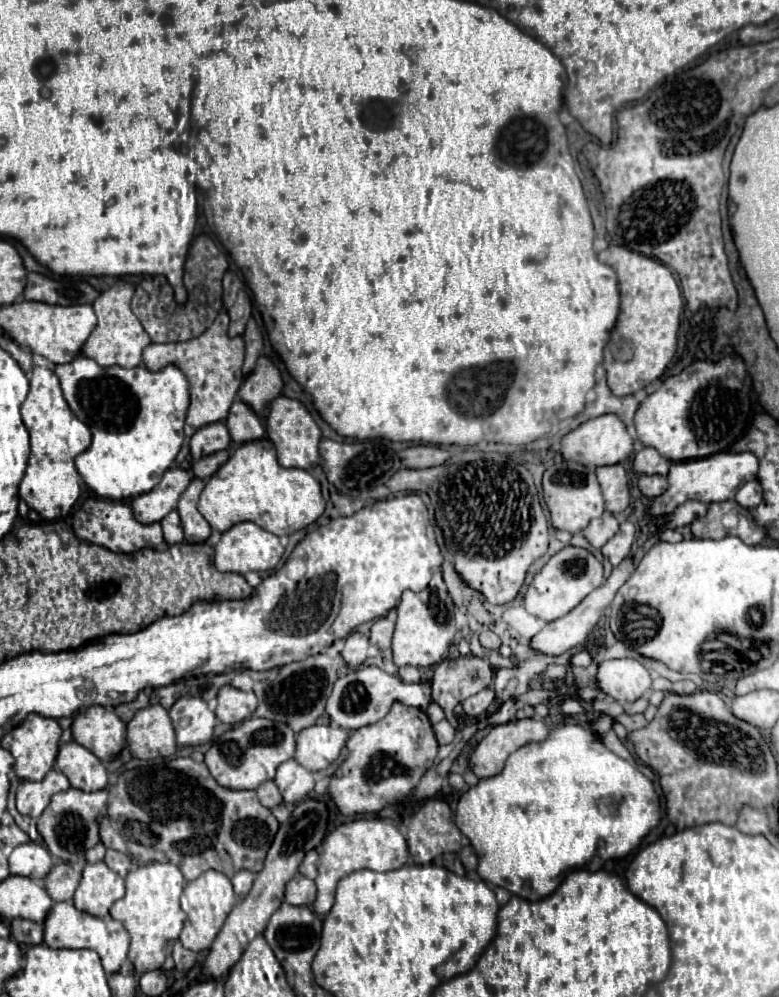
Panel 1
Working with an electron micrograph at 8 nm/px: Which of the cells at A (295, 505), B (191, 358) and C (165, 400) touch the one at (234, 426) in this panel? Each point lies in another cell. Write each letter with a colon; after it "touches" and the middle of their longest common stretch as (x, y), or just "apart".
A: touches (248, 441)
B: touches (230, 408)
C: apart

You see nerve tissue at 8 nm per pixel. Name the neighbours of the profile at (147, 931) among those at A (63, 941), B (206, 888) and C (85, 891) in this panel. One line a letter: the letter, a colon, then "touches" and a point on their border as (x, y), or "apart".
A: touches (126, 931)
B: touches (185, 919)
C: touches (118, 899)

